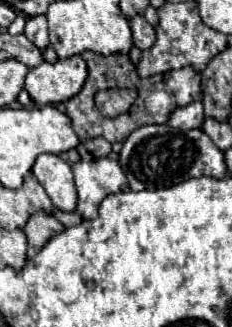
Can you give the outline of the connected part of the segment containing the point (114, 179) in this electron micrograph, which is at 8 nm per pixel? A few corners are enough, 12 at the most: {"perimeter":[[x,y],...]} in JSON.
{"perimeter":[[79,159],[71,169],[77,213],[95,219],[107,195],[129,191],[115,159]]}

